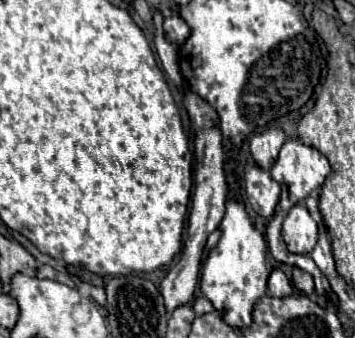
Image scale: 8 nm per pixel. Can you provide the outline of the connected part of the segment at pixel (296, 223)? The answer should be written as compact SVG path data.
M296 204L284 218L282 238L288 252L310 254L318 242L318 226L302 204Z

